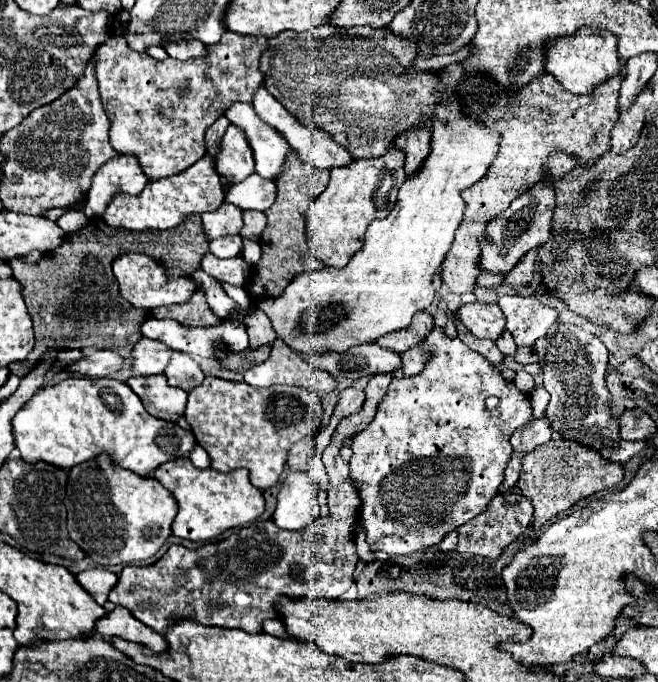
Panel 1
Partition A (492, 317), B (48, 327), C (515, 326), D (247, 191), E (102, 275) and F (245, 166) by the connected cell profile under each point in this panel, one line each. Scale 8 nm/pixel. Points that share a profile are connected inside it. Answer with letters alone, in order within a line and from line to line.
A
B E
C
D
F

